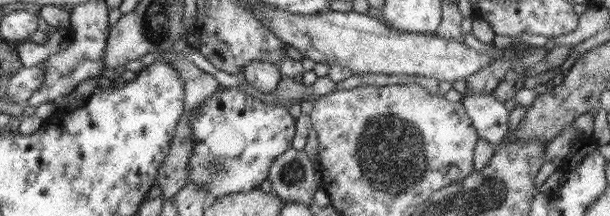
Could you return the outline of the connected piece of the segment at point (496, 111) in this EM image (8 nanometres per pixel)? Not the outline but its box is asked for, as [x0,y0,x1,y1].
[462,93,509,146]

